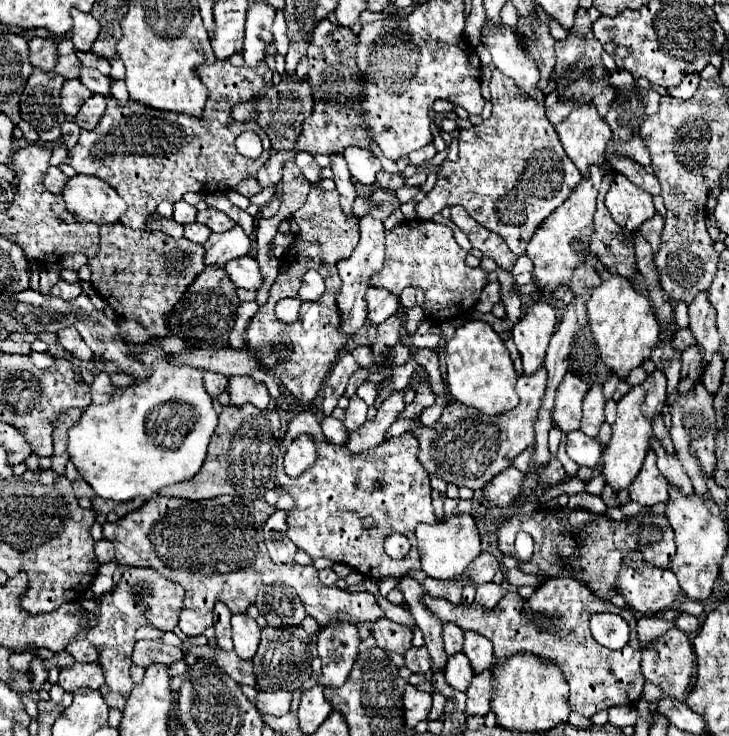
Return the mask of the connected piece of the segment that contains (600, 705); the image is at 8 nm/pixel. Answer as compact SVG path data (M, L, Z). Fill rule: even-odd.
M557 576L545 580L531 598L521 598L517 592L507 592L495 608L483 608L479 604L451 604L443 598L423 596L423 604L439 616L439 620L459 624L463 630L473 630L483 634L493 642L497 664L503 664L507 658L519 652L533 654L537 658L555 662L563 672L569 684L569 704L573 712L579 712L585 718L601 710L609 710L617 704L635 704L641 698L643 690L643 674L641 674L641 646L637 638L637 618L627 608L615 608L607 600L599 600L591 594L591 590L567 576ZM595 612L611 612L619 614L629 622L631 636L629 644L623 650L607 650L589 632L589 618Z

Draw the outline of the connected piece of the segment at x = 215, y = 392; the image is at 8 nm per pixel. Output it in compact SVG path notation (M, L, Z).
M203 372L203 386L211 398L217 398L221 392L227 390L227 378L215 372Z

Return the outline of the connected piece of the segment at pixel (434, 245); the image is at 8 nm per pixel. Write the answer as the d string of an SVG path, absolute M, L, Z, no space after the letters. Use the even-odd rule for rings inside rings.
M409 220L401 222L395 228L387 230L387 256L381 272L369 278L369 286L383 288L393 296L399 296L403 288L413 286L423 290L423 312L431 322L443 322L449 318L467 312L477 300L487 284L485 270L473 270L465 264L467 250L463 250L455 238L453 230L445 224L435 224L427 220Z

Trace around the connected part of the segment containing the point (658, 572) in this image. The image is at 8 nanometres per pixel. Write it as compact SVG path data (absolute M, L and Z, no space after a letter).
M627 552L627 556L623 556L619 578L615 580L615 590L625 598L627 606L631 606L635 612L643 616L657 614L671 608L671 604L677 600L681 592L675 574L667 568L655 568L653 564L647 564L641 552Z

